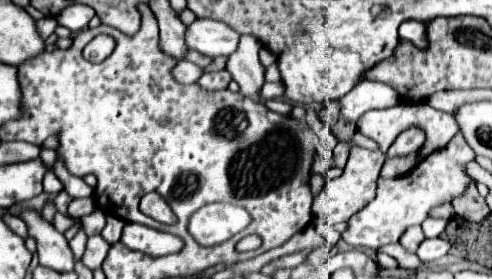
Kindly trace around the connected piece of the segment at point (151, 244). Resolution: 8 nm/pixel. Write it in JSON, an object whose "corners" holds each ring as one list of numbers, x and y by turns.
{"corners":[[126,223,122,229,120,239,128,249,146,253,150,257,162,257,170,253,178,253,182,249,182,239,174,237,170,233,162,233,158,229,138,225,138,223]]}

